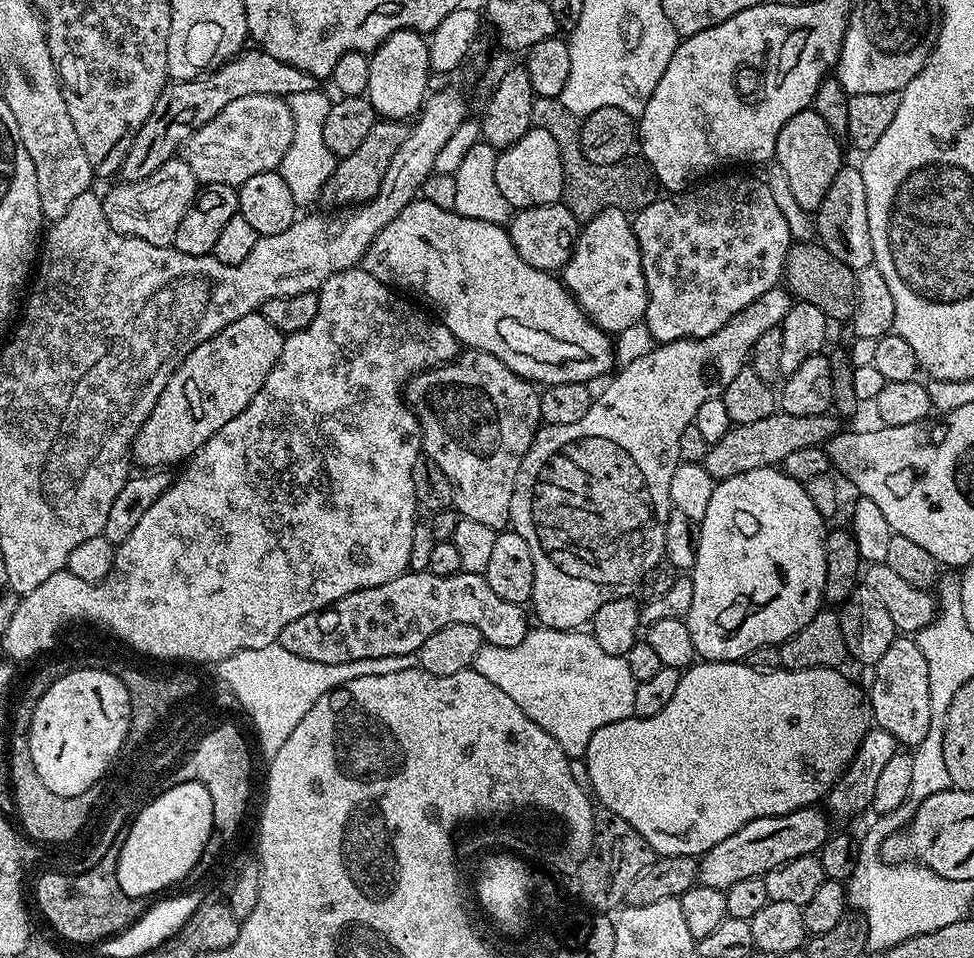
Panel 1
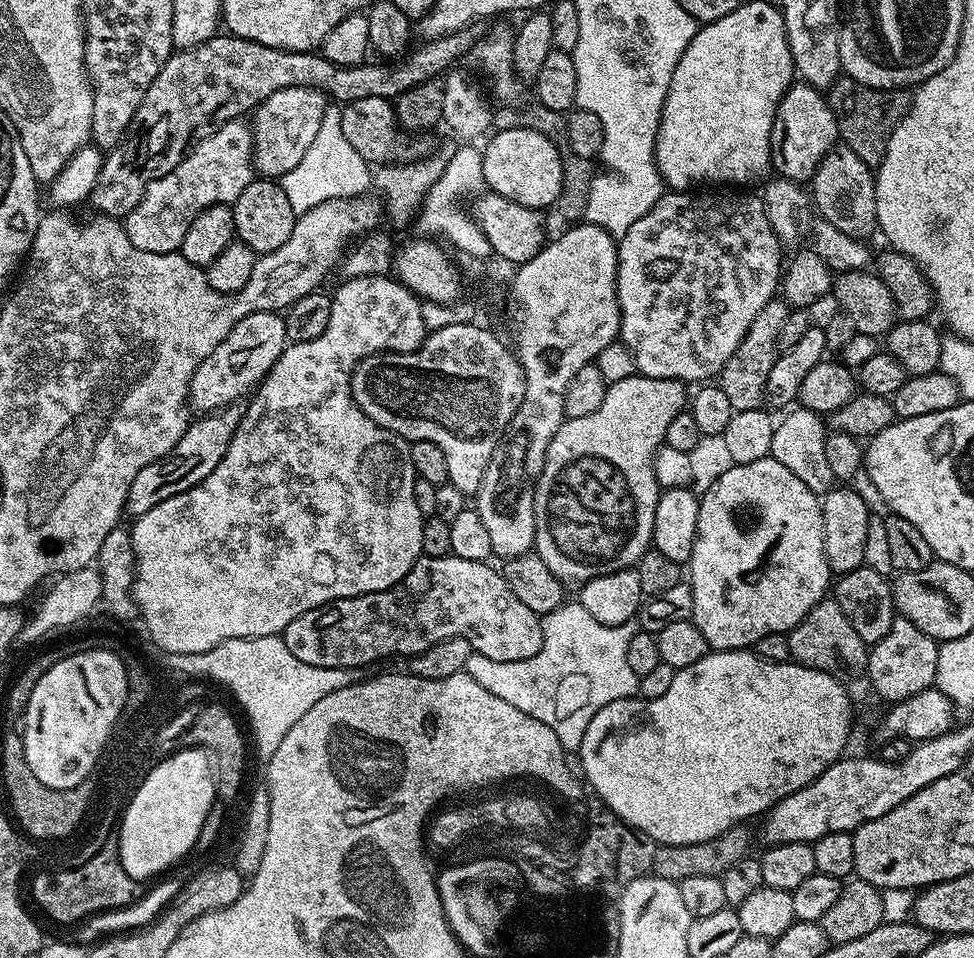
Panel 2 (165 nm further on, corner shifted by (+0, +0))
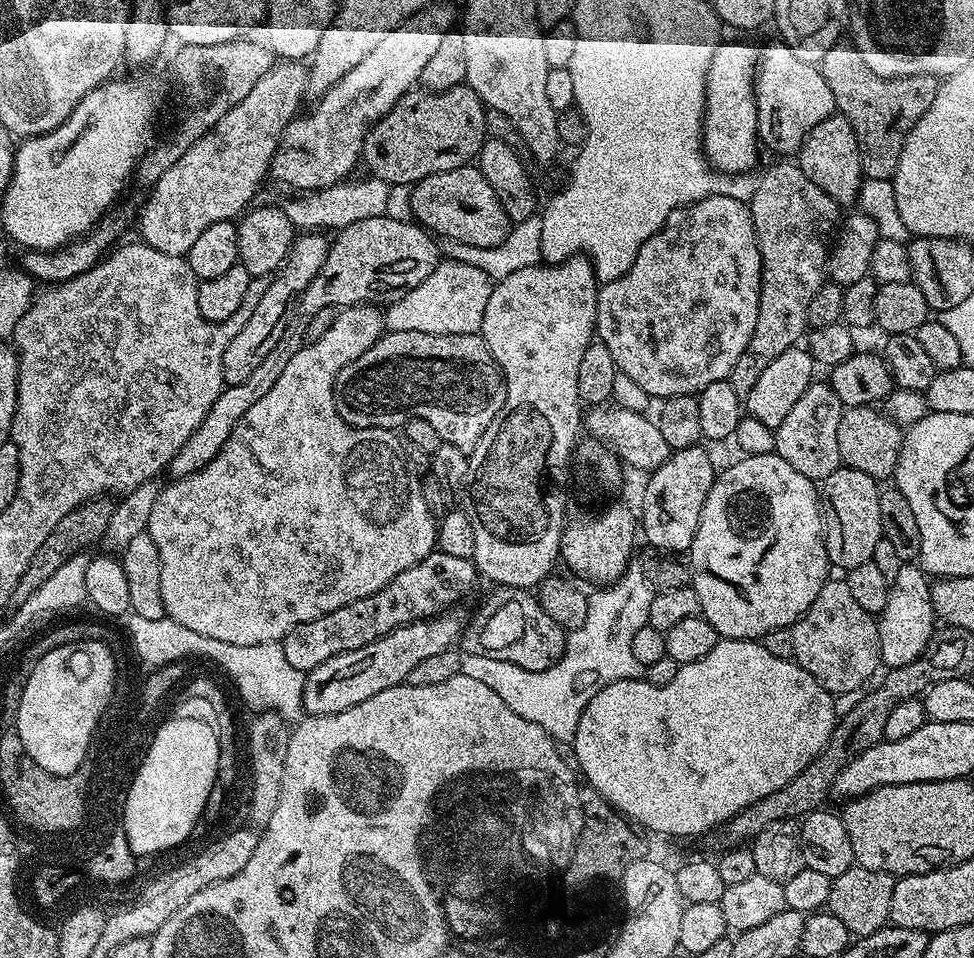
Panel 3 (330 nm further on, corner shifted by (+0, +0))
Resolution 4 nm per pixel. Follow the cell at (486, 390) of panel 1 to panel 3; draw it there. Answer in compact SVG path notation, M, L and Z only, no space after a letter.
M385 331L384 335L377 338L367 348L361 352L358 358L354 358L350 362L350 366L346 366L338 375L336 375L336 415L344 419L345 424L352 425L356 430L373 430L372 428L396 428L399 429L407 420L414 418L422 418L426 422L430 422L430 426L434 426L434 430L438 430L441 441L450 446L458 446L465 450L472 449L478 442L478 438L482 438L482 434L486 434L486 426L490 426L496 417L499 416L502 406L506 402L506 382L502 370L498 366L498 362L490 354L490 350L486 346L484 337L477 333L462 334L430 334L430 333L408 333L408 332L392 332Z

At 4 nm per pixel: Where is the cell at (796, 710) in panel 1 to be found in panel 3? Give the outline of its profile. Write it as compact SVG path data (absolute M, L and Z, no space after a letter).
M721 638L714 650L706 654L706 658L680 665L678 674L670 682L652 684L646 678L619 680L598 690L598 694L590 698L586 710L582 710L582 718L578 722L574 745L580 763L579 771L582 776L584 772L583 779L605 796L617 812L635 822L641 829L649 828L650 831L661 832L664 836L700 836L703 832L711 833L719 829L720 825L726 824L734 814L766 798L766 794L782 790L790 781L798 778L798 774L802 774L806 766L810 766L812 759L826 746L838 719L832 708L833 697L833 693L827 692L795 659L774 658L774 654L770 654L770 650L766 650L763 643L754 640Z

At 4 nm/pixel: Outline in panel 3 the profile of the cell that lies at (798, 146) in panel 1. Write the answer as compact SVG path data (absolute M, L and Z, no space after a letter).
M783 42L761 47L756 63L756 113L760 142L765 149L777 152L777 157L788 158L799 153L802 142L818 122L836 112L834 94L826 86L819 67L794 55L794 50Z

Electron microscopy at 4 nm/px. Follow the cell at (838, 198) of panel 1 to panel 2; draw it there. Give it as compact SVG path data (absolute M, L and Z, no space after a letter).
M837 146L831 148L822 158L816 173L810 181L810 200L819 215L830 226L838 226L842 234L864 240L877 231L876 222L876 178L873 169L868 167L854 150Z

